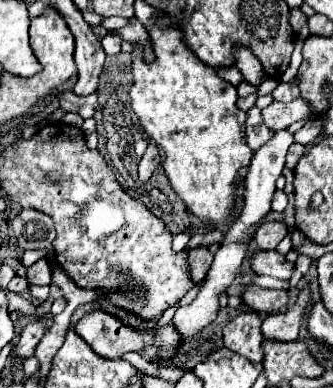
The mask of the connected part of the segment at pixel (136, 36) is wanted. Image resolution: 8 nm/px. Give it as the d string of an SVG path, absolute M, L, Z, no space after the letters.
M133 17L131 19L131 25L127 25L127 27L123 27L123 29L117 29L117 33L121 35L121 39L127 39L129 43L133 43L135 47L139 45L139 47L143 47L143 59L145 61L155 61L155 53L153 53L153 49L151 49L151 37L149 37L149 33L147 33L147 29Z

